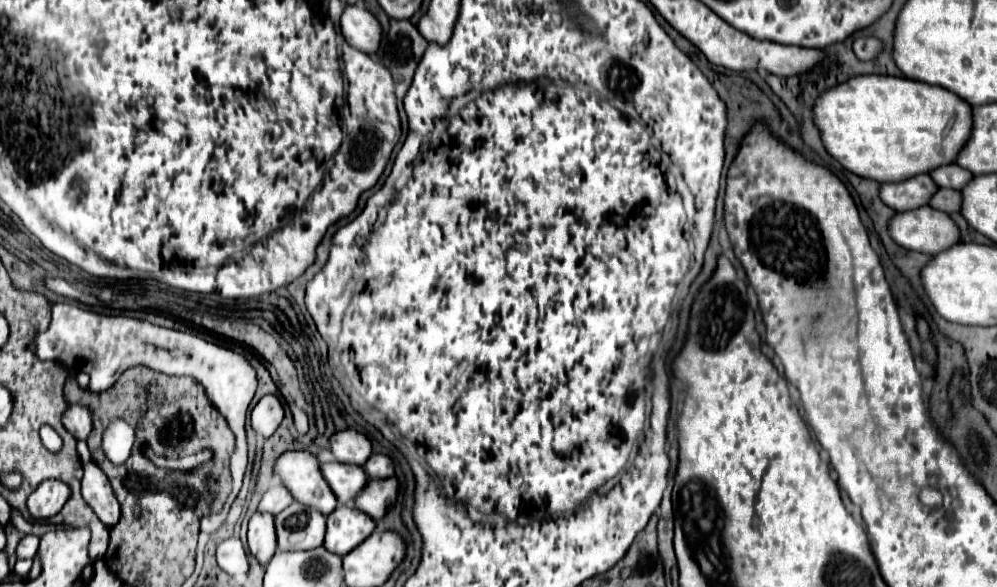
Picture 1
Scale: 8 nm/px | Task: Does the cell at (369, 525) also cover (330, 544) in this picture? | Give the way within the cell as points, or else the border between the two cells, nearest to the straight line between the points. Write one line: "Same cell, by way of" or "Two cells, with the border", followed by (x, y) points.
Same cell, by way of (340, 532)

